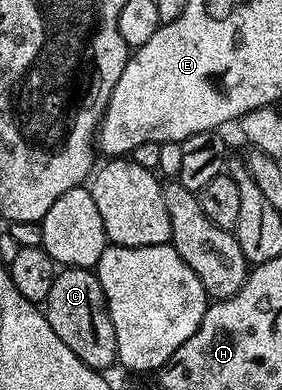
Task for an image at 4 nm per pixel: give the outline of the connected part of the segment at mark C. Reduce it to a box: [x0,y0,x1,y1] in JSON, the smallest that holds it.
[44,266,118,372]

